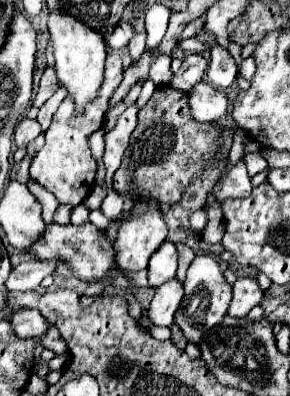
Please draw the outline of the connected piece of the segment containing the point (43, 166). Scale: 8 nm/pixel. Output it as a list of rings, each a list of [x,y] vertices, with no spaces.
[[[110,52],[106,56],[104,82],[102,82],[102,86],[98,90],[96,100],[92,100],[84,108],[84,112],[80,114],[80,112],[76,112],[74,98],[66,96],[62,100],[60,108],[56,110],[54,118],[52,118],[52,124],[50,124],[50,128],[46,132],[46,144],[34,156],[34,162],[30,166],[30,176],[38,184],[42,184],[48,192],[52,192],[56,196],[56,200],[60,200],[60,204],[70,204],[70,206],[82,204],[82,200],[88,196],[90,188],[94,186],[96,160],[92,158],[92,152],[90,152],[90,146],[88,146],[88,138],[90,138],[92,132],[102,128],[108,102],[110,102],[114,90],[118,88],[118,84],[122,82],[122,76],[124,76],[122,58],[120,58],[118,52]]]

